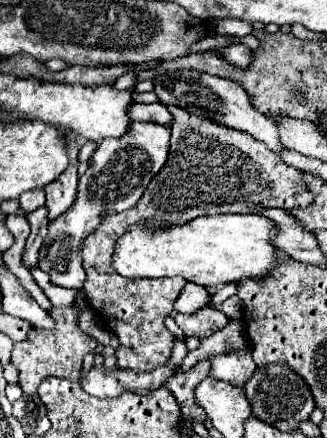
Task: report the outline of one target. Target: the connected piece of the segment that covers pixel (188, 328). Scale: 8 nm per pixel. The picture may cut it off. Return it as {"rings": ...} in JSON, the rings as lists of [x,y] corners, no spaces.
{"rings":[[[207,305],[207,307],[199,309],[193,315],[181,315],[181,313],[177,313],[175,315],[175,323],[183,331],[185,337],[195,335],[195,337],[203,339],[203,337],[209,337],[211,333],[215,333],[217,329],[221,329],[223,325],[227,325],[229,317]]]}

